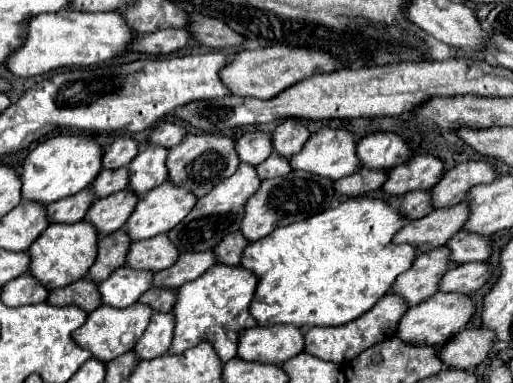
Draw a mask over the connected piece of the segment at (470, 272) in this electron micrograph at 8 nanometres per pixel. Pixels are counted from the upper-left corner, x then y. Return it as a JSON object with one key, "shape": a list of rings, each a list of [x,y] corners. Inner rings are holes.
{"shape":[[[469,262],[449,268],[439,280],[439,292],[461,292],[471,294],[481,288],[491,276],[491,270],[485,262]]]}

